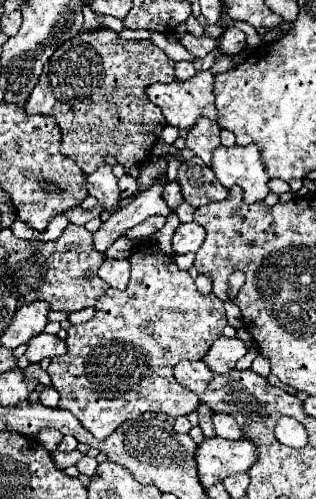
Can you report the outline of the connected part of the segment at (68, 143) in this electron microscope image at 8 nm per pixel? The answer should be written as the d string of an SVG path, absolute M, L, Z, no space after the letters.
M100 28L70 38L52 54L24 110L26 114L48 114L56 120L62 130L62 154L74 160L84 174L92 174L96 166L102 166L106 154L112 154L126 170L130 170L132 166L146 162L166 126L160 108L150 104L144 90L150 84L172 80L176 80L174 62L150 40L120 40L110 28Z

